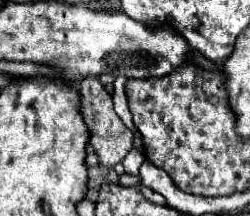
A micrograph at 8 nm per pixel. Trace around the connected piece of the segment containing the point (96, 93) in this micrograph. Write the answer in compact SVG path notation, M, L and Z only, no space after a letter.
M82 78L78 84L80 96L82 96L82 114L84 122L90 130L90 144L94 146L102 166L112 168L116 162L122 162L124 156L132 150L132 132L122 124L118 114L112 108L112 96L106 92L106 88L100 84L98 78Z

